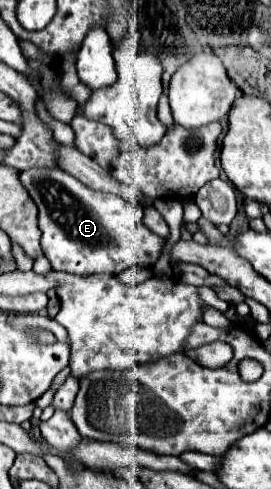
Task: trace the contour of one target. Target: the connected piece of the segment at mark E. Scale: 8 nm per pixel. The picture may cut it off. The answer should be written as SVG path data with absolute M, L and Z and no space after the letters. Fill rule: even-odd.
M27 169L21 173L21 181L39 209L39 229L43 233L41 247L45 257L51 261L53 269L67 271L73 275L117 275L131 267L153 267L157 263L165 239L153 233L149 227L145 227L143 211L139 205L129 203L117 195L93 191L61 169Z

